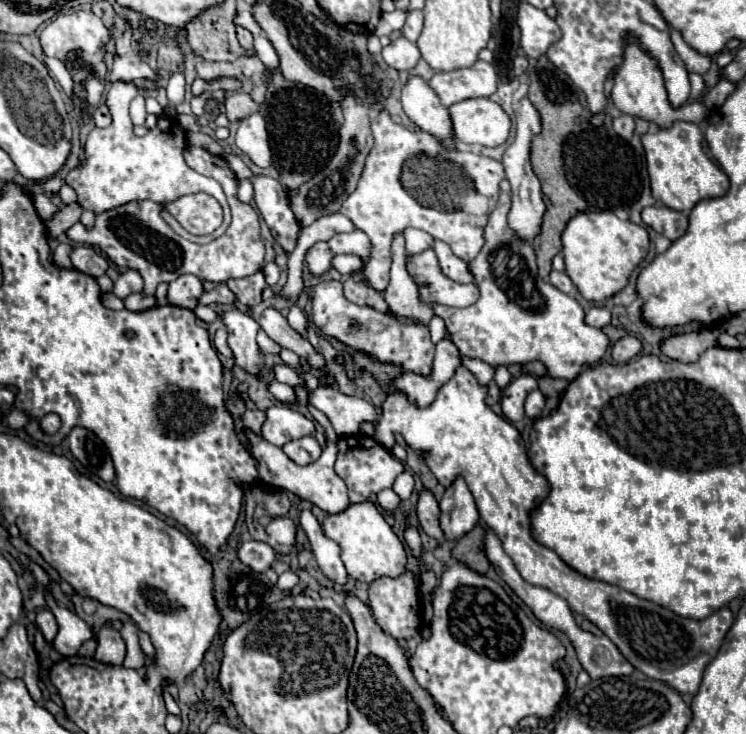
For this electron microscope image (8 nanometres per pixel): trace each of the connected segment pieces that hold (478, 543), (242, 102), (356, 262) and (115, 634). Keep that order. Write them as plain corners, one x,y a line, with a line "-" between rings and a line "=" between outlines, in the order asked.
475,525
467,535
463,535
457,541
457,545
453,549
453,557
463,561
477,573
487,573
487,569
489,569
489,559
485,555
485,547
483,547
485,533
487,533
485,525
=
237,91
237,93
231,93
227,99
225,99
225,115
229,121
237,121
237,119
245,119
247,115
255,113
257,111
257,105
251,101
251,97
243,91
=
337,255
333,259
333,267
343,275
355,275
361,271
363,261
359,259
359,255
=
105,623
97,633
97,653
95,659
107,665
121,665
127,653
127,645
117,629

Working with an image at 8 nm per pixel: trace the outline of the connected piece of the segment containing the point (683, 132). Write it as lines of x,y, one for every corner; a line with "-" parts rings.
675,121
669,129
645,133
641,137
647,153
647,171
651,177
653,197
675,211
691,211
703,199
723,197
729,187
727,175
703,151
703,131
697,124

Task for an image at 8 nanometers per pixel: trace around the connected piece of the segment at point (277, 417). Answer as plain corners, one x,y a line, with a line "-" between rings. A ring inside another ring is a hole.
275,405
267,409
267,421
263,425
263,439
267,439
271,445
283,447
283,443
289,443
291,439
301,439
313,433
315,433
313,423
299,411
287,405

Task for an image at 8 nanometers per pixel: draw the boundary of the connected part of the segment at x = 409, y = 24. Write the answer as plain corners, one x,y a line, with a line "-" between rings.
411,11
409,17
407,17
407,21
405,21
403,35
405,35
411,43
417,43
421,31
423,31
423,11

